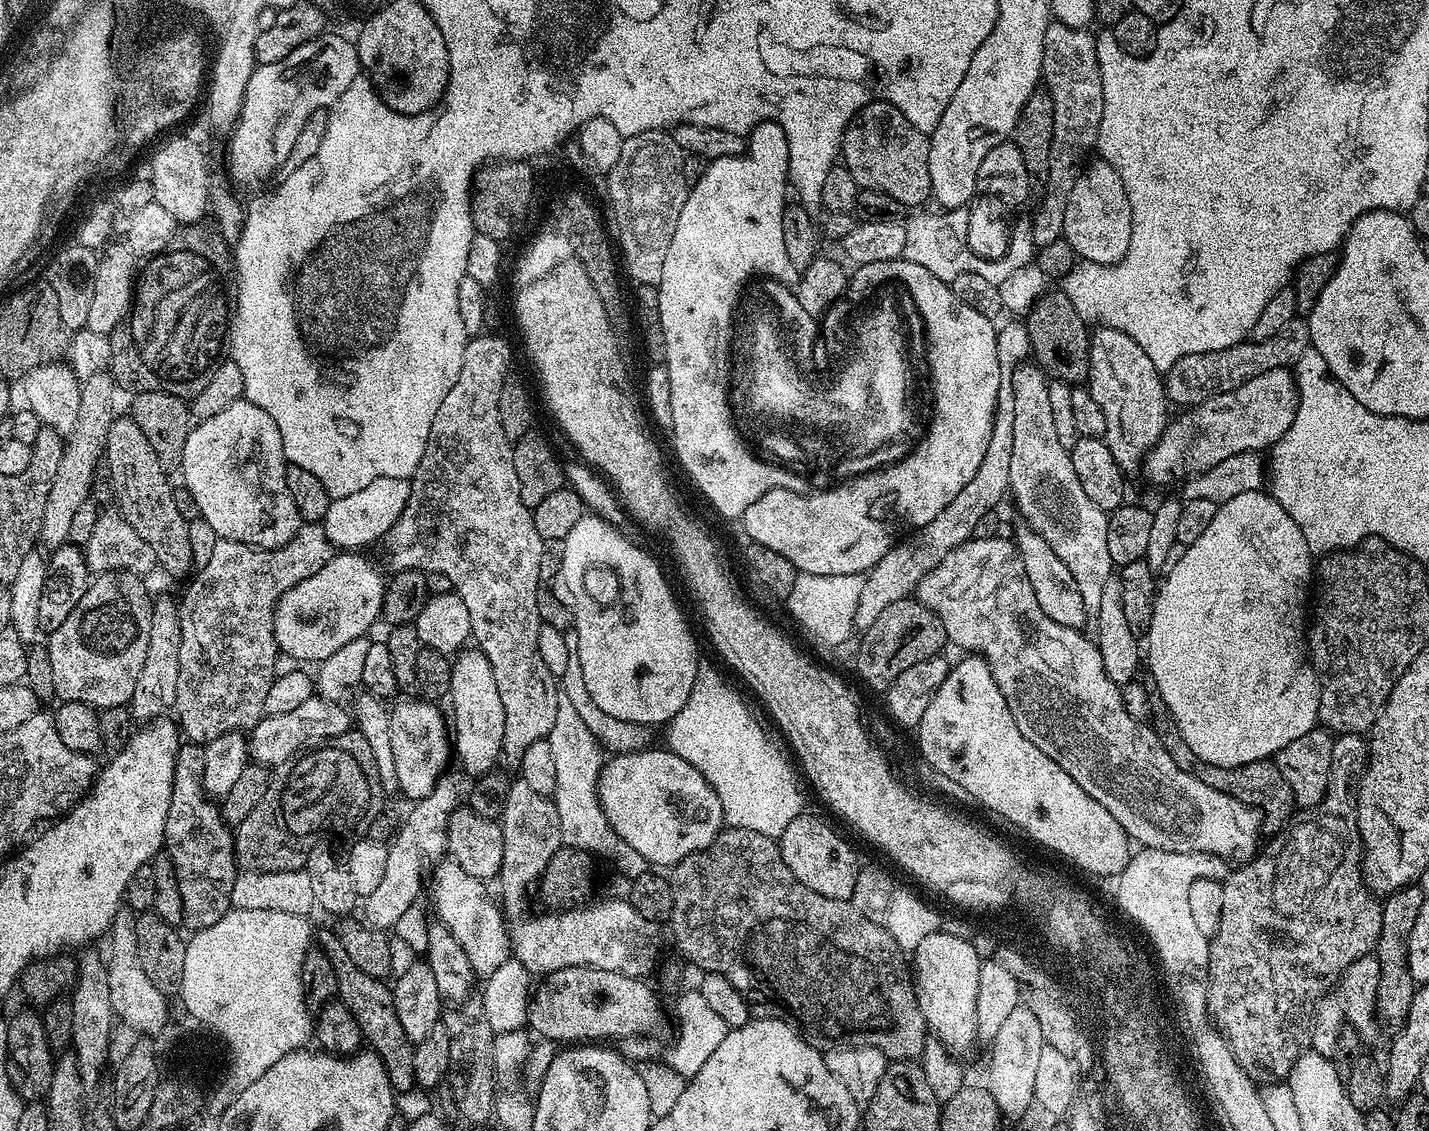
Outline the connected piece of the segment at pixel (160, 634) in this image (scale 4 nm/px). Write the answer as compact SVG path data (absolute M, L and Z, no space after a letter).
M164 596L155 601L150 622L150 646L146 646L146 662L142 662L142 674L138 674L138 686L130 701L133 721L151 722L163 717L164 712L176 703L178 690L178 650L180 649L180 609L177 601Z

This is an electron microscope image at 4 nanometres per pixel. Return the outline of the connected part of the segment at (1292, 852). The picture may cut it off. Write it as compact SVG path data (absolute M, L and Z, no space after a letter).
M1341 732L1333 739L1333 760L1330 762L1328 788L1324 800L1318 802L1313 808L1305 808L1295 813L1294 819L1280 832L1271 837L1268 845L1257 851L1254 858L1237 870L1229 871L1223 881L1222 894L1222 922L1218 926L1215 936L1211 937L1208 946L1208 966L1206 969L1206 987L1208 990L1208 1015L1213 1024L1228 1040L1232 1052L1238 1062L1248 1071L1253 1081L1284 1082L1287 1081L1292 1067L1298 1062L1302 1053L1312 1047L1312 1015L1318 998L1329 995L1340 983L1344 971L1358 958L1373 955L1376 943L1382 934L1382 904L1375 892L1366 886L1364 881L1364 845L1360 842L1358 828L1358 814L1356 813L1356 798L1360 791L1360 779L1368 768L1368 740L1359 732Z

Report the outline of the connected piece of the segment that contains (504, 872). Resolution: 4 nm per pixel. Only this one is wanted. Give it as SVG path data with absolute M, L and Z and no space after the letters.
M516 778L511 781L506 794L504 812L498 817L502 830L502 864L498 882L504 887L504 904L502 911L505 917L520 916L524 912L524 895L528 887L535 885L540 879L550 858L562 843L560 841L560 824L558 810L547 796L538 794L526 781Z

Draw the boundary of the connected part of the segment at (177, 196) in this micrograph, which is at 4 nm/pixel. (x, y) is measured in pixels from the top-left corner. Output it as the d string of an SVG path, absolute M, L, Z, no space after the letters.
M180 136L162 145L152 160L150 183L153 201L166 209L176 219L177 225L199 224L205 219L204 211L207 213L210 208L208 160L194 141Z

